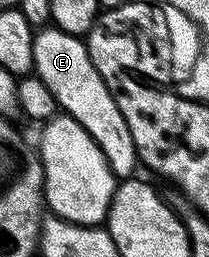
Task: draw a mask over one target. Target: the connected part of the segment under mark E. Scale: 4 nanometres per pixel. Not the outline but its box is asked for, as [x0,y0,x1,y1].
[34,24,138,180]

